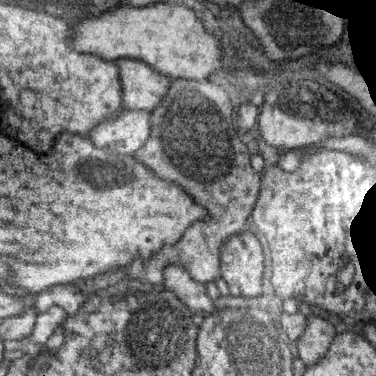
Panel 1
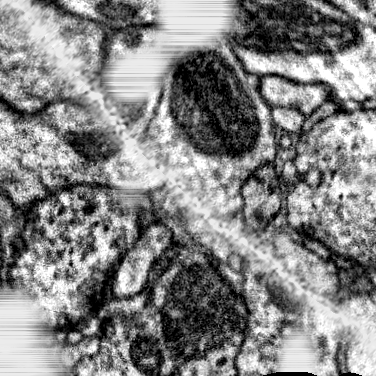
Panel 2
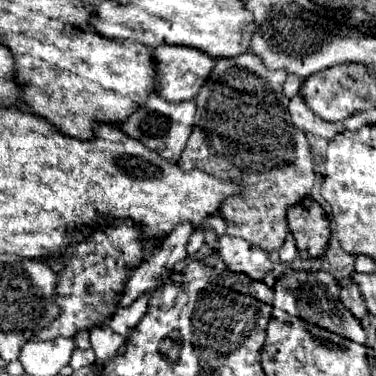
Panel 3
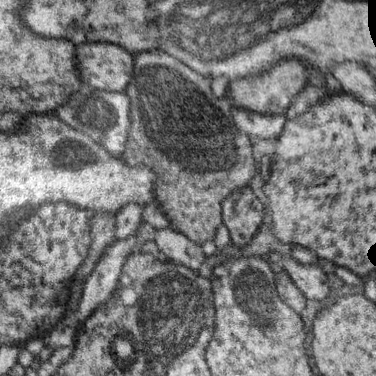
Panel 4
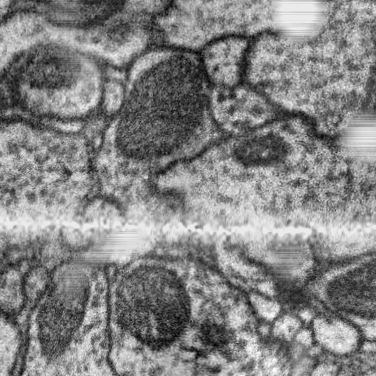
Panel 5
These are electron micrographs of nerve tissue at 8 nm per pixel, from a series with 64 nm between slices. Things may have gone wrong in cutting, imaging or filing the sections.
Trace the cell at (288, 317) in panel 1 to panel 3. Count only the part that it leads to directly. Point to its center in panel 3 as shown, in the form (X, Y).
(349, 291)

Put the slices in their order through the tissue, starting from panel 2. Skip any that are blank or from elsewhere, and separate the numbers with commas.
2, 4, 3, 5, 1

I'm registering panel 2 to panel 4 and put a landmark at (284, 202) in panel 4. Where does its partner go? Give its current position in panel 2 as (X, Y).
(300, 194)

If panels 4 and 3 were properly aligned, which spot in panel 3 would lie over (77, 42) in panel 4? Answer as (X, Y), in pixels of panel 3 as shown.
(140, 46)

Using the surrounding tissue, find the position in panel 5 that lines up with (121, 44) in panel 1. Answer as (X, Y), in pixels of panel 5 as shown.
(241, 22)

